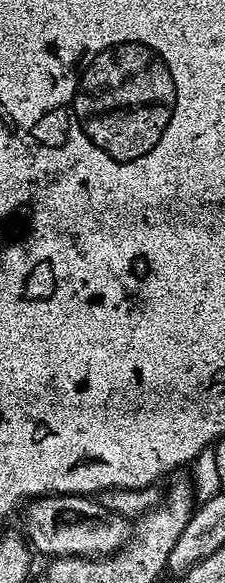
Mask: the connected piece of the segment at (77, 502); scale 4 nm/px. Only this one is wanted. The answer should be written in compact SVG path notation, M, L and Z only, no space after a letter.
M47 494L43 498L32 498L21 510L23 530L30 549L36 555L48 554L48 559L56 558L106 558L122 550L129 538L128 519L113 511L107 511L98 500L82 494Z

